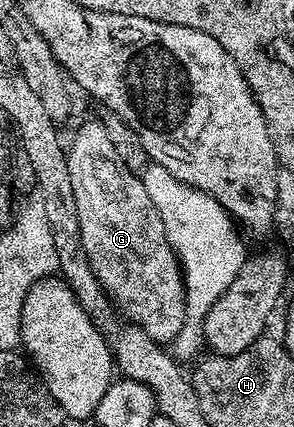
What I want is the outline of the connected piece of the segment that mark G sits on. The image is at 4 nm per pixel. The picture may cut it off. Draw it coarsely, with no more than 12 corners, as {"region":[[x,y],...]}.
{"region":[[101,120],[68,142],[80,240],[110,301],[173,343],[186,283]]}

